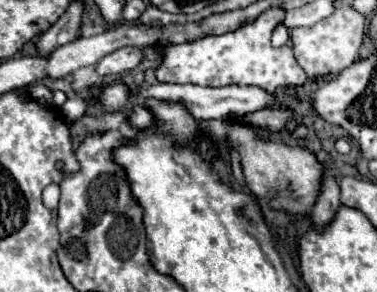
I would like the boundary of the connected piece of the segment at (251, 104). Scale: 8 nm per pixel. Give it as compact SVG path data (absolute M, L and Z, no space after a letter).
M154 84L154 86L142 88L138 96L140 98L162 98L168 102L186 102L186 106L190 106L190 114L194 114L194 118L198 118L198 120L214 120L214 118L226 120L230 116L244 116L244 114L252 114L256 110L278 104L276 94L268 94L266 90L262 90L258 86L202 88L202 86L194 86L194 84Z

